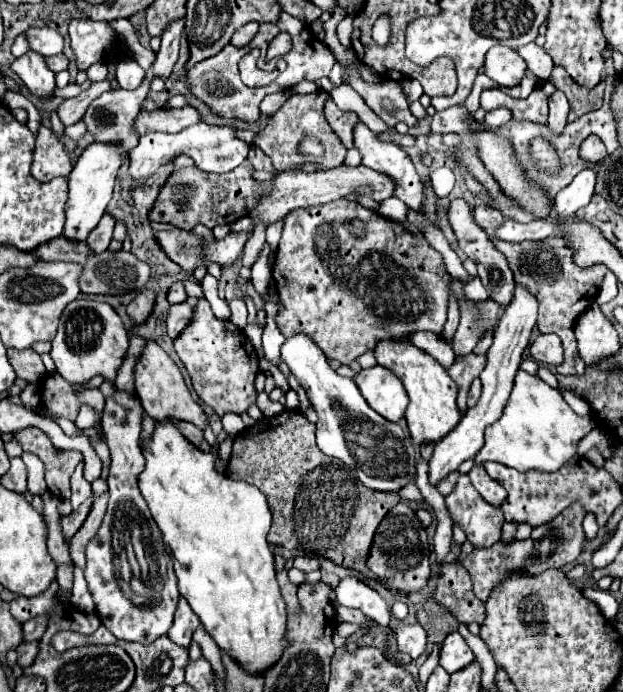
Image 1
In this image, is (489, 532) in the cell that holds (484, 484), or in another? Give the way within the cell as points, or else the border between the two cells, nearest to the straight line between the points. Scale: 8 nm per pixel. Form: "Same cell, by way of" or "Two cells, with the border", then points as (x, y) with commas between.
Two cells, with the border (468, 474), (475, 490), (489, 504), (500, 506)

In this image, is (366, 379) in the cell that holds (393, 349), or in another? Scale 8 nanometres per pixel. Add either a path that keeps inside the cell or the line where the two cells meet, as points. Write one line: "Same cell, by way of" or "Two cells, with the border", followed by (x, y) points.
Two cells, with the border (376, 363), (382, 364), (383, 366), (390, 368), (402, 380), (403, 386), (407, 391), (407, 396), (409, 397), (409, 405), (405, 410), (404, 417)

